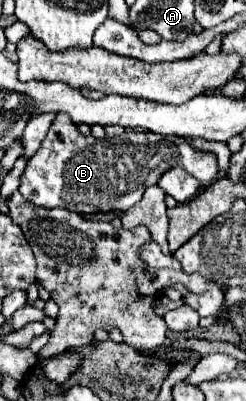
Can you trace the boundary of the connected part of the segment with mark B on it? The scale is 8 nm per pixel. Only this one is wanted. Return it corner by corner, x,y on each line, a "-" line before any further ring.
57,114
43,144
27,162
21,174
19,192
39,208
67,208
79,214
127,210
135,206
143,192
159,182
163,172
181,166
203,186
209,186
219,172
213,152
197,150
179,136
159,136
155,132
127,130
113,138
93,138
79,134
67,114

